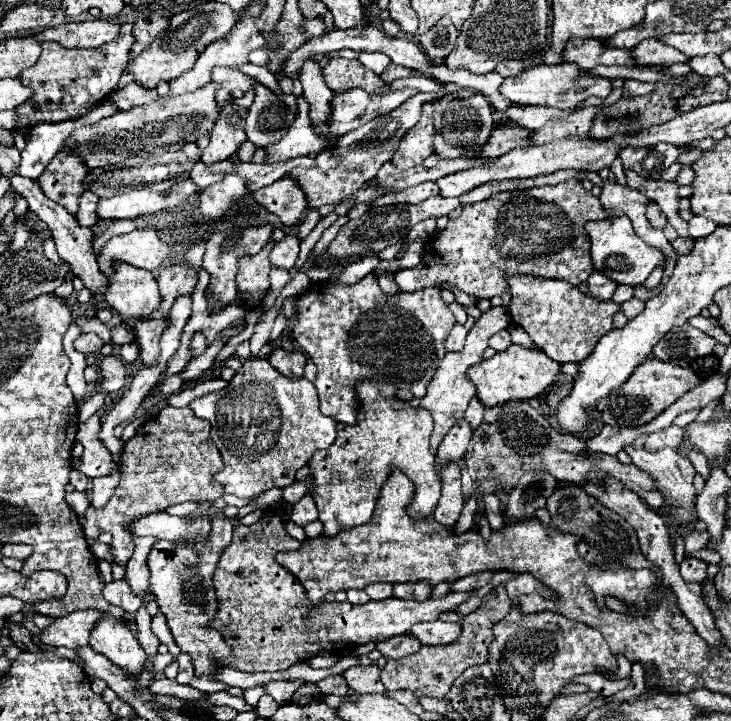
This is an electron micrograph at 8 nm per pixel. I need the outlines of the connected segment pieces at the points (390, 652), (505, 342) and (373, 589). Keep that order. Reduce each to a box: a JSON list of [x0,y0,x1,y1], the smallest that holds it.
[[376,634,420,658],[490,330,512,350],[364,582,392,600]]

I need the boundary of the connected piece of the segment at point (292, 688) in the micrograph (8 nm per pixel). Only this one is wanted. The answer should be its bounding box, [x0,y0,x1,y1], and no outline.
[266,680,306,704]

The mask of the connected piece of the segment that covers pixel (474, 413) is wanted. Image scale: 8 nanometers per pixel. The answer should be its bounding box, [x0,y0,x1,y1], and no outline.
[464,396,484,428]

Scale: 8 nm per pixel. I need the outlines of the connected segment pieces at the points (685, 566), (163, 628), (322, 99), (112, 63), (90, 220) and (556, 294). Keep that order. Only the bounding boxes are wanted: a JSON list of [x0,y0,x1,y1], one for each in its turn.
[[680,558,708,582],[151,612,180,660],[298,58,332,128],[14,34,132,134],[76,192,98,228],[510,276,620,362]]

